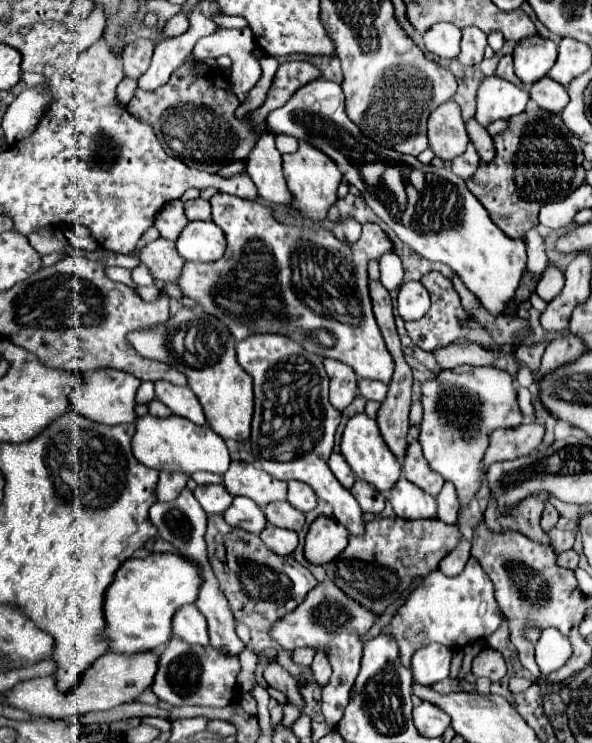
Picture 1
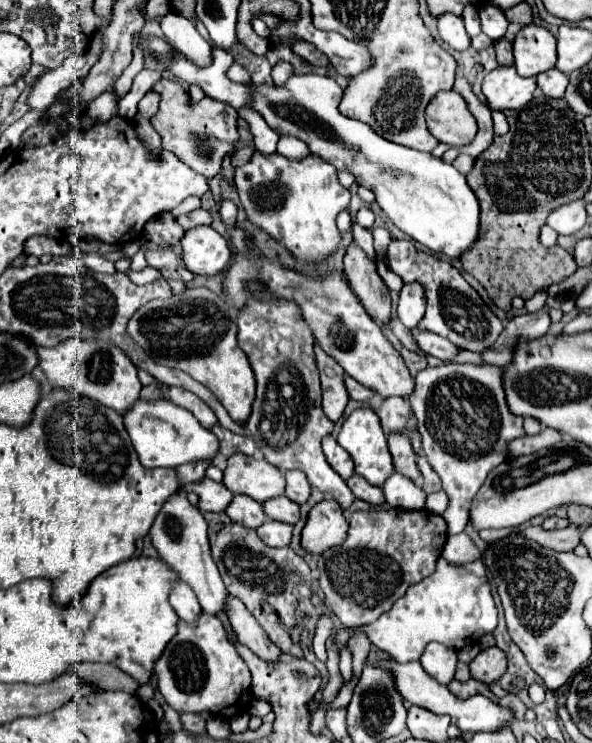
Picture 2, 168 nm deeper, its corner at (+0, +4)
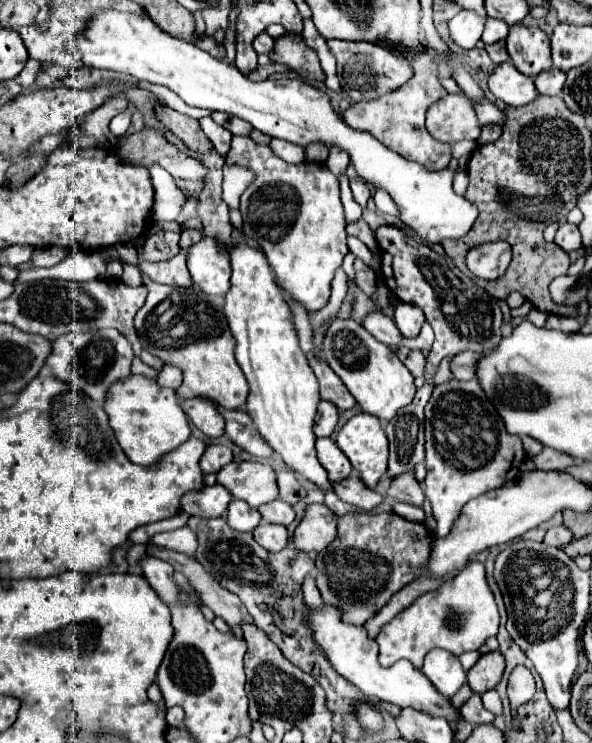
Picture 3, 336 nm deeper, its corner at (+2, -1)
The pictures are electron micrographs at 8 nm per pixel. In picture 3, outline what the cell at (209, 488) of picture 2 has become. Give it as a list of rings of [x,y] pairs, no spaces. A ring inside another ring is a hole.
[[[213,485],[185,493],[181,499],[181,509],[187,515],[211,519],[211,517],[223,517],[229,501],[231,501],[231,493],[223,485]]]

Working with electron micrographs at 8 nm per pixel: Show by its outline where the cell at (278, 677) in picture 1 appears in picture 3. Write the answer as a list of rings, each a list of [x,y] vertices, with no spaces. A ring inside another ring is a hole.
[[[153,543],[147,545],[147,553],[169,561],[175,571],[181,571],[189,579],[191,587],[199,593],[201,601],[211,607],[213,613],[221,617],[227,625],[241,625],[243,621],[251,621],[251,615],[245,611],[245,605],[237,599],[237,595],[225,591],[213,577],[207,575],[207,571],[195,559],[189,559],[189,555],[177,555],[177,551],[153,547]]]

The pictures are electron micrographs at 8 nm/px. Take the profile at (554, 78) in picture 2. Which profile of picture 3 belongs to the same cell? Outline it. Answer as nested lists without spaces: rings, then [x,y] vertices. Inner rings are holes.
[[[557,69],[543,71],[535,77],[535,87],[541,95],[559,95],[565,85],[565,73]]]

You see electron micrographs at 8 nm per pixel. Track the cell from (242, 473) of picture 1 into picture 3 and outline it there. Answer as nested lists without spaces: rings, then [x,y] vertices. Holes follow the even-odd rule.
[[[231,461],[217,473],[217,483],[227,487],[235,499],[243,499],[257,509],[279,497],[275,471],[259,461]]]

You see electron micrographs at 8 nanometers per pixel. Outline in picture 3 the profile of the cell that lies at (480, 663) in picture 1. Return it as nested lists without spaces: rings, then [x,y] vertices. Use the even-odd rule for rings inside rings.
[[[491,651],[481,655],[481,659],[467,671],[467,681],[473,693],[483,695],[485,691],[491,691],[497,687],[505,671],[505,659],[501,651]]]

